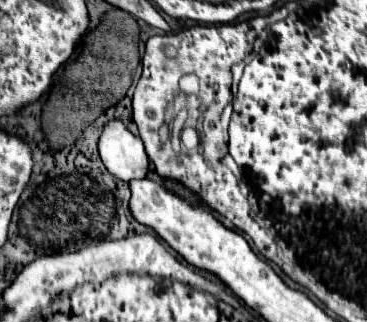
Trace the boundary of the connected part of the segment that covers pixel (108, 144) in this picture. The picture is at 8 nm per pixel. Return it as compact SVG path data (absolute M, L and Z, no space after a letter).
M107 120L99 136L99 154L105 168L123 182L145 178L149 158L139 136L129 132L123 120Z

